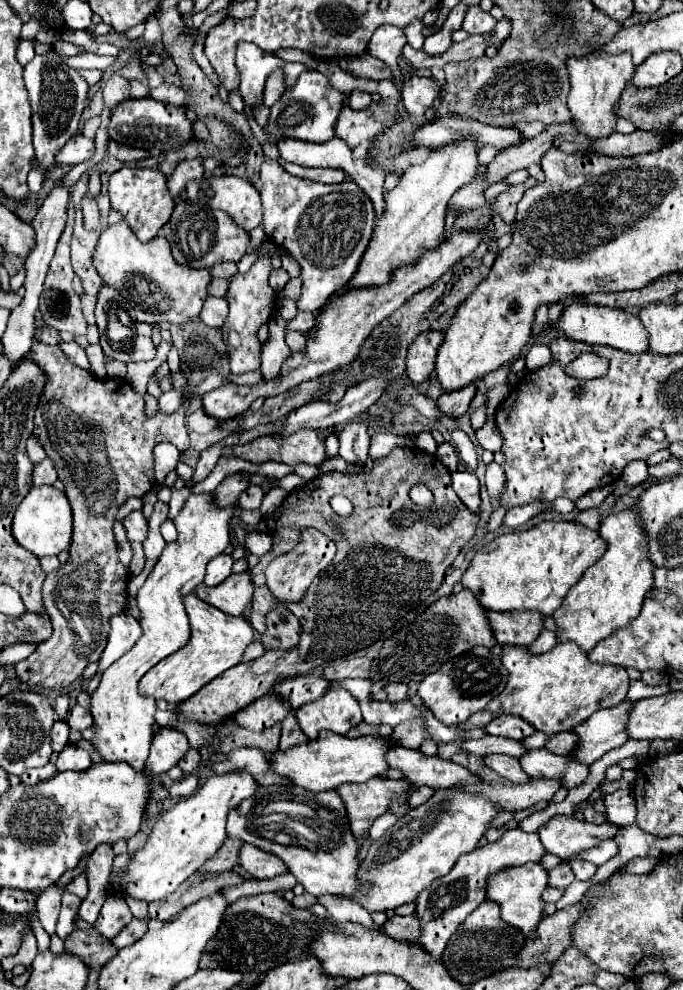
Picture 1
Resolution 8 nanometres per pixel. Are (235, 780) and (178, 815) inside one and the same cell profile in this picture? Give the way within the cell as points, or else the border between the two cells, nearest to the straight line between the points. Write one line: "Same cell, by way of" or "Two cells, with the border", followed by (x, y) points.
Same cell, by way of (206, 797)

